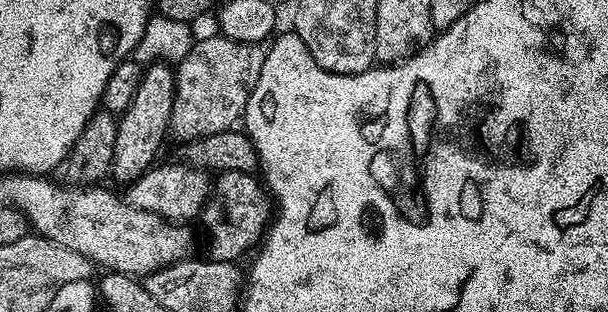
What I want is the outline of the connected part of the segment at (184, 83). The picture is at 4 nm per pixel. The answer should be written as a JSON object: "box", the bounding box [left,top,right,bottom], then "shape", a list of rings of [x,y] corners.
{"box":[168,35,267,143],"shape":[[[217,35],[214,39],[206,39],[205,41],[197,40],[190,52],[178,62],[174,69],[176,75],[176,90],[174,91],[174,107],[170,111],[170,123],[168,124],[171,136],[173,138],[176,136],[179,140],[178,142],[185,143],[194,141],[196,138],[208,137],[218,132],[231,130],[244,116],[244,108],[250,99],[250,95],[254,91],[254,83],[258,83],[258,75],[262,75],[262,63],[266,63],[267,54],[267,48],[263,44],[247,45],[246,43],[238,43],[237,41],[231,41],[229,37],[223,35]]]}

